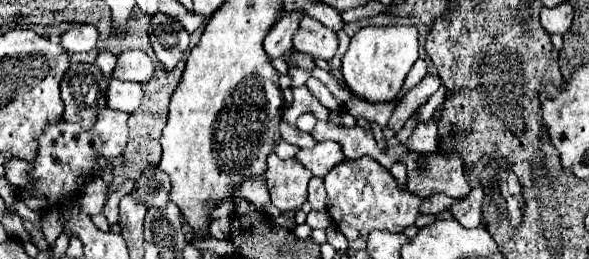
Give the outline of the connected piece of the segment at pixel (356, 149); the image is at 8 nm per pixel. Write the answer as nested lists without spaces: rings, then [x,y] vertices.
[[[317,121],[315,127],[309,131],[309,135],[315,139],[315,141],[325,141],[325,139],[331,139],[335,143],[341,145],[343,149],[343,155],[347,159],[359,159],[363,155],[369,155],[371,159],[379,161],[385,169],[391,169],[391,165],[405,153],[409,153],[403,145],[397,145],[397,147],[389,147],[387,151],[381,151],[377,145],[375,145],[375,139],[371,135],[371,131],[355,125],[355,127],[337,127],[337,125],[331,125],[327,121]]]

